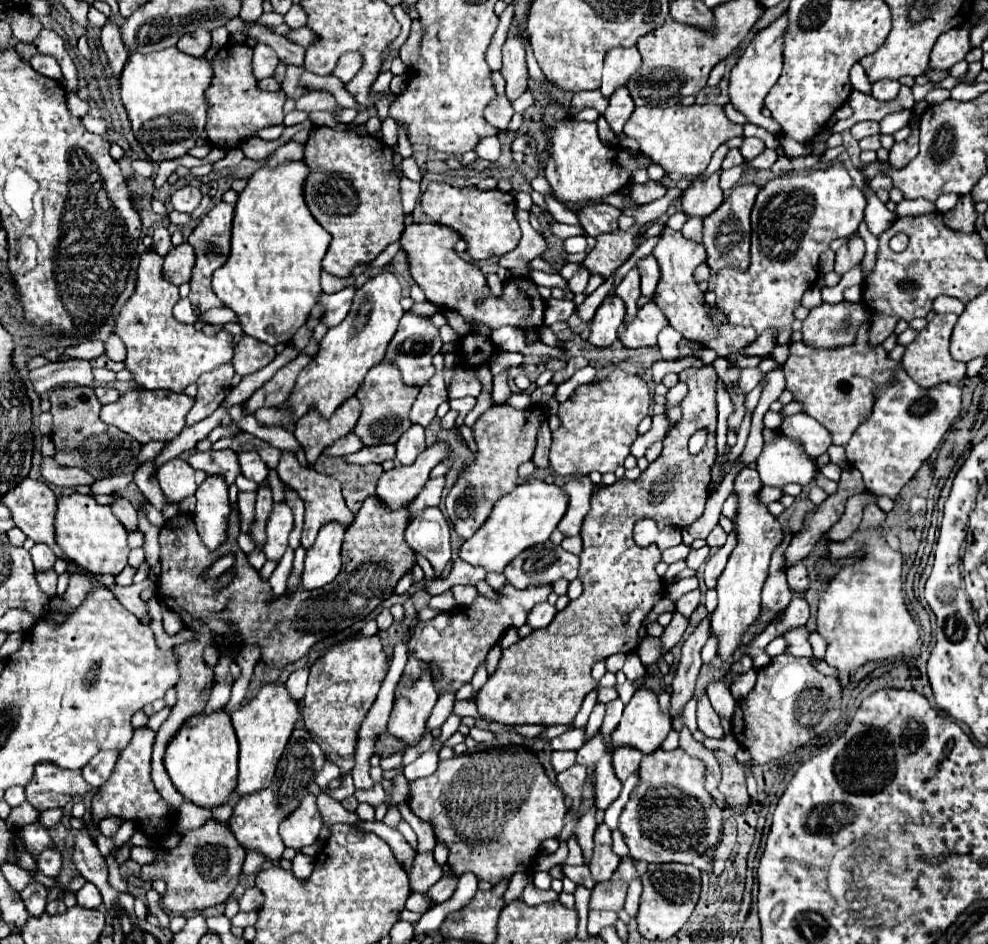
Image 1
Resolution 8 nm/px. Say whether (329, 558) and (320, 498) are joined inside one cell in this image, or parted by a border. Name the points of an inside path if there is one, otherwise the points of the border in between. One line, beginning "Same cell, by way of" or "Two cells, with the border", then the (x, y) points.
Two cells, with the border (307, 550), (315, 542), (319, 529), (325, 523), (328, 523), (329, 521), (340, 521), (343, 525), (347, 526)

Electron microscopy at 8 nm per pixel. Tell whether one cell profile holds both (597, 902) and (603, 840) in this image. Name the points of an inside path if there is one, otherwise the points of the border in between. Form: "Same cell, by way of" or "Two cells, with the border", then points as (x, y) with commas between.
Two cells, with the border (596, 884), (611, 879), (613, 873), (615, 873), (617, 867), (619, 866), (619, 863), (621, 862), (621, 858)

